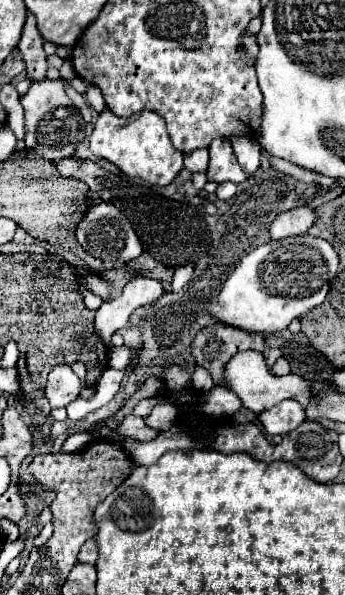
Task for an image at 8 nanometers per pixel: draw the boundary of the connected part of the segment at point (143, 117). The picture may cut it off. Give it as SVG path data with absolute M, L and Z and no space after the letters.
M108 109L100 113L94 131L90 135L90 151L98 157L108 159L128 177L142 177L152 185L170 185L182 169L182 153L174 149L164 119L154 111L142 111L130 119L116 117Z

